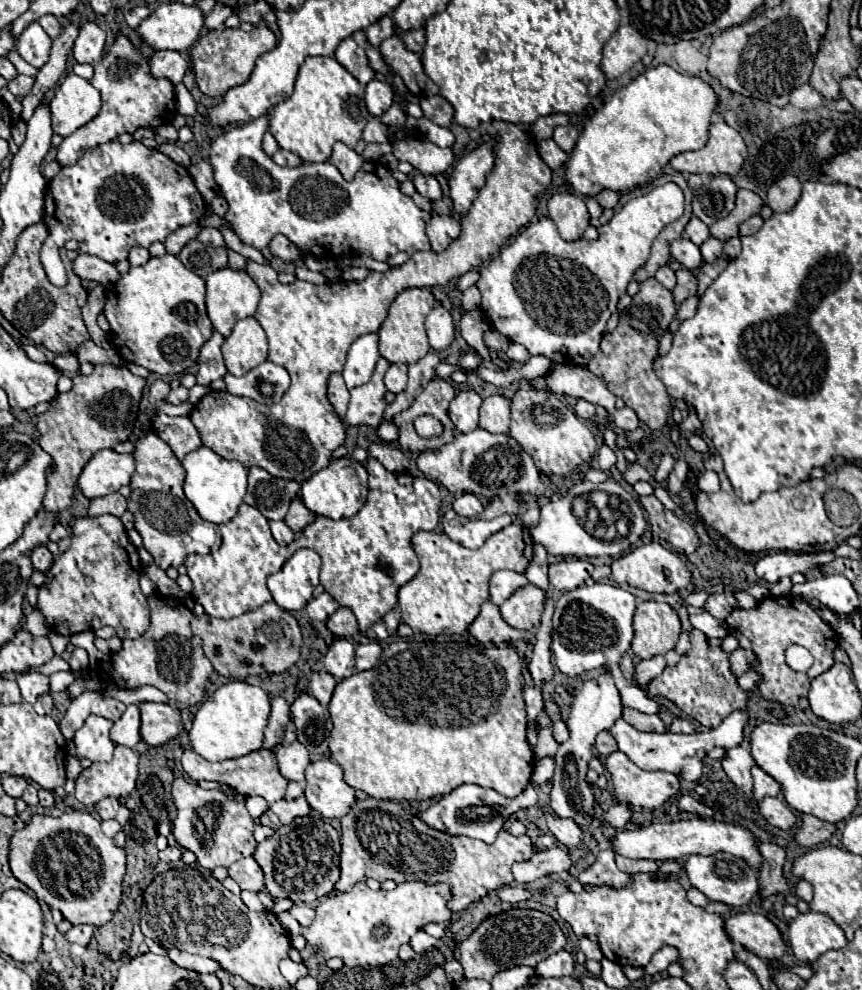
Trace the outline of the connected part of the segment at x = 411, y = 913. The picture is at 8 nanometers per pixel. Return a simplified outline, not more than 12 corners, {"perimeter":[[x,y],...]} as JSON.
{"perimeter":[[357,882],[315,908],[286,911],[290,935],[325,960],[385,966],[429,922],[449,922],[447,884]]}

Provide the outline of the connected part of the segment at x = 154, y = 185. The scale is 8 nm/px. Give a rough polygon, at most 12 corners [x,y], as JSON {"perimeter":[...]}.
{"perimeter":[[111,140],[49,182],[57,246],[115,264],[205,202],[187,168]]}

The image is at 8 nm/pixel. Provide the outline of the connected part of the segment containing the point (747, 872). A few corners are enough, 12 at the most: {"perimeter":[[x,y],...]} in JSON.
{"perimeter":[[689,856],[685,872],[709,900],[745,906],[759,892],[747,862]]}

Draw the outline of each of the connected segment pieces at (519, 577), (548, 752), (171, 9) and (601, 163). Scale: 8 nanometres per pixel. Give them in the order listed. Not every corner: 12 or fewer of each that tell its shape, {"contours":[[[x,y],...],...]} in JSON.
{"contours":[[[497,570],[489,580],[491,602],[501,606],[529,580],[513,570]],[[552,725],[541,728],[535,749],[537,757],[554,757],[559,744]],[[159,4],[139,26],[155,50],[183,52],[203,28],[203,12]],[[667,64],[583,128],[583,196],[653,182],[709,140],[715,90]]]}

